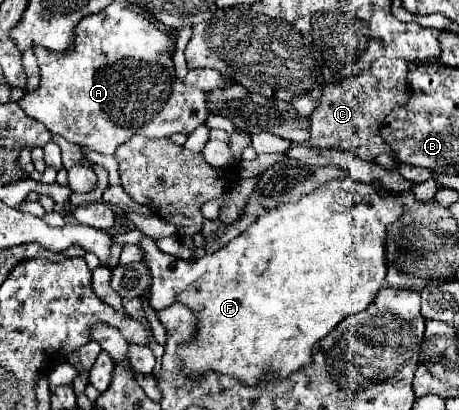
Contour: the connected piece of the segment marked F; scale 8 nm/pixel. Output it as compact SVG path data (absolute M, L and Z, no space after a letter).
M334 179L334 181L328 181L326 185L320 185L316 191L304 195L298 203L286 203L286 205L276 207L274 211L268 211L266 215L262 215L262 219L252 223L252 227L248 227L242 235L232 239L226 247L218 249L212 255L204 255L202 259L196 259L196 261L182 261L182 259L176 259L172 255L166 255L156 247L154 239L144 237L140 241L140 247L146 251L146 265L152 271L150 305L158 311L162 307L168 307L168 305L180 301L180 303L188 305L192 311L196 311L196 317L198 317L198 337L196 337L196 341L190 343L190 345L180 347L180 357L184 361L184 373L190 379L198 379L206 371L220 371L220 373L226 373L230 377L240 379L246 385L254 385L256 381L260 381L262 377L268 375L268 369L276 371L282 377L286 377L286 375L294 373L296 369L310 365L312 363L312 347L314 347L316 341L326 337L338 325L338 321L342 321L344 317L360 313L360 311L368 309L370 303L374 303L380 287L384 285L384 277L388 273L384 235L386 235L388 225L392 225L402 215L404 215L402 205L396 205L394 209L376 209L376 195L374 193L372 193L372 197L350 195L350 179Z

